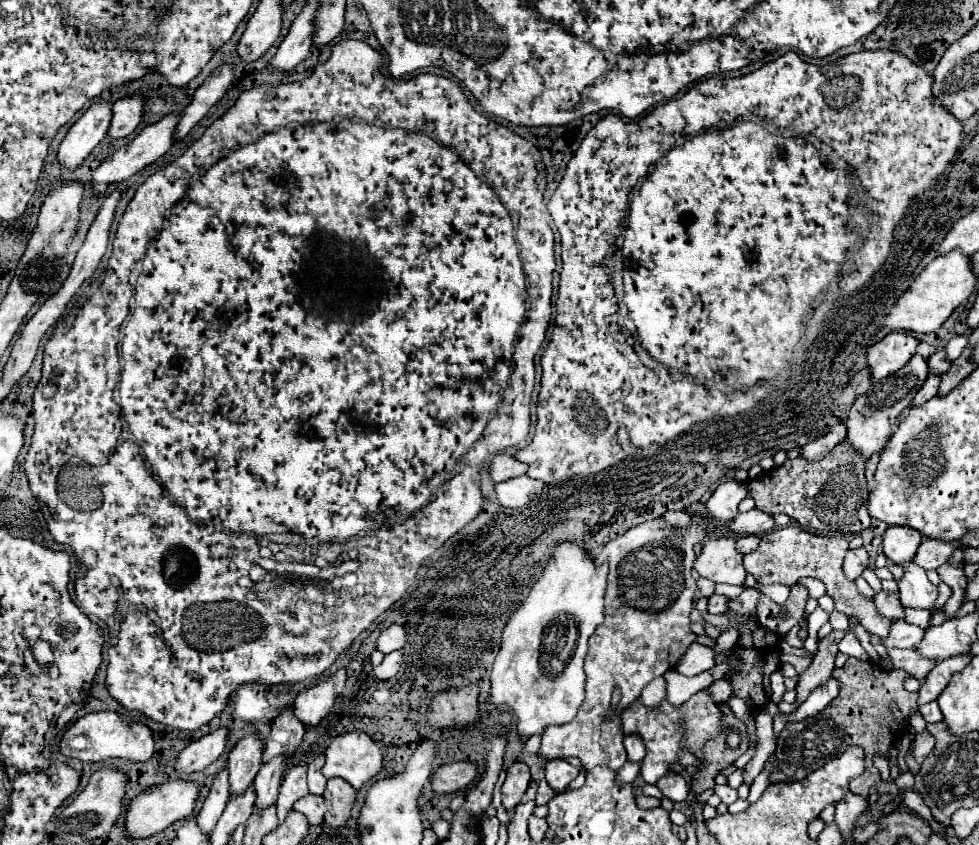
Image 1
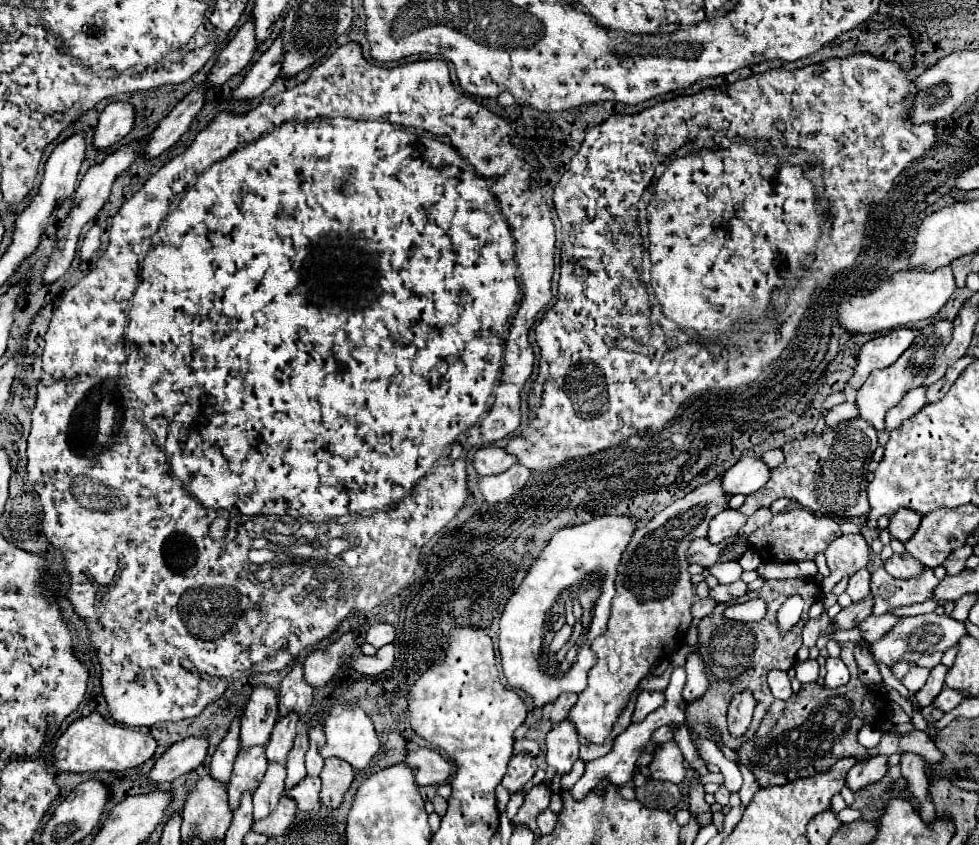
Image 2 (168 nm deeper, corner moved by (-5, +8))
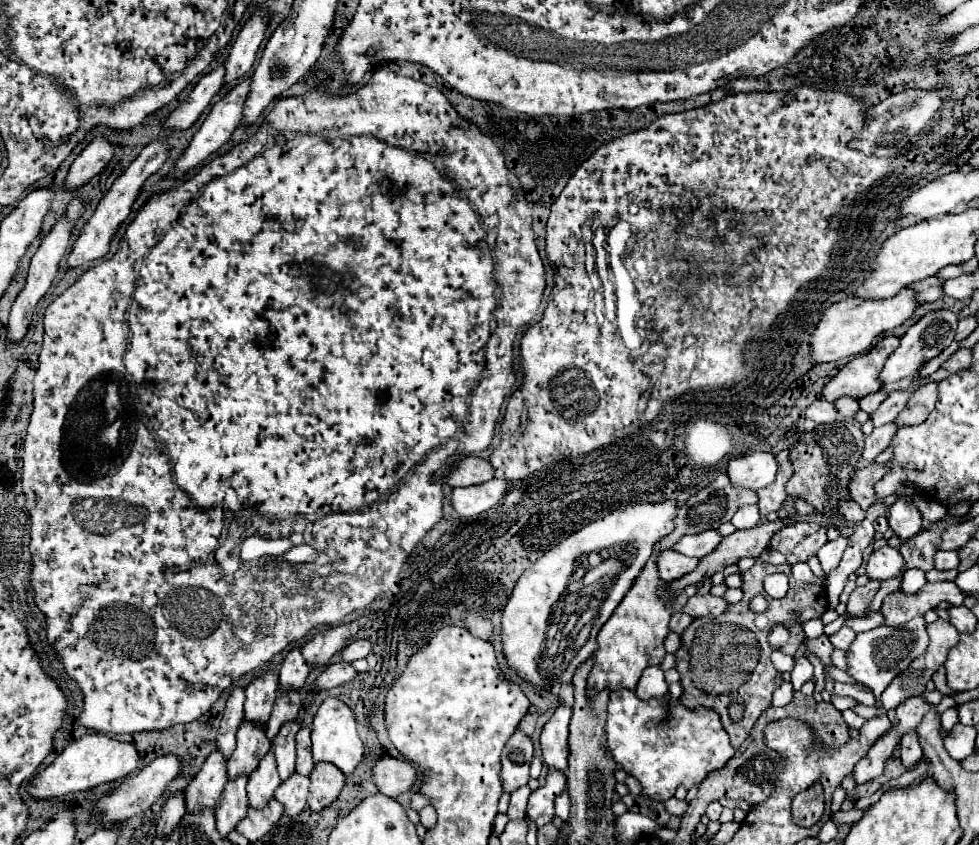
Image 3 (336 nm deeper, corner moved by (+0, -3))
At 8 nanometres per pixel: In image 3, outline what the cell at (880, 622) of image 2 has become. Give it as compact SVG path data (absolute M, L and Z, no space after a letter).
M841 627L837 633L833 633L831 637L829 637L829 641L831 641L831 645L835 647L835 649L847 649L849 645L851 645L851 641L855 639L855 631L853 629L849 629L849 627Z

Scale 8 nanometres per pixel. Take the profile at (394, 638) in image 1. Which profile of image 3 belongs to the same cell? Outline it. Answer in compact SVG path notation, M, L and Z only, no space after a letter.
M351 641L345 649L343 649L343 661L353 663L355 659L363 659L371 653L371 643L369 641Z

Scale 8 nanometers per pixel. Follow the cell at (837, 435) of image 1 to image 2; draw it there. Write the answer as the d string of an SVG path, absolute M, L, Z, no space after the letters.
M844 402L844 404L834 406L834 408L824 416L824 420L826 420L826 426L828 426L828 428L836 428L840 422L850 420L850 418L856 418L856 416L858 416L858 408L856 408L854 404L850 404L850 402Z

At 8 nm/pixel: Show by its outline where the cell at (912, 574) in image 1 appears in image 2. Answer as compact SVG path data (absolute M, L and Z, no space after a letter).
M904 552L902 556L892 556L886 564L884 564L884 570L894 576L894 578L900 578L900 580L910 580L910 578L918 578L926 566L922 566L922 562L918 562L916 558L912 558L908 552Z

